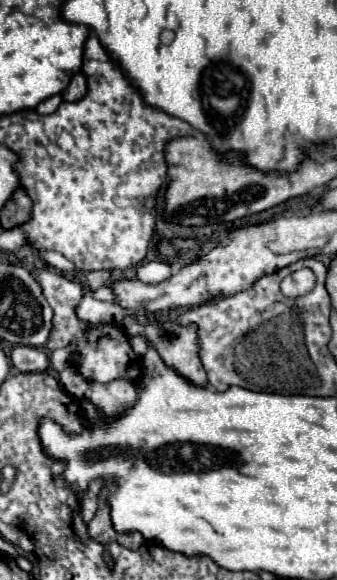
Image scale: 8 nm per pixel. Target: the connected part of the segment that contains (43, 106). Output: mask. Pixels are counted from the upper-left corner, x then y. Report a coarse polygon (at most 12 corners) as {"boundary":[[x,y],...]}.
{"boundary":[[58,94],[36,106],[38,114],[52,114],[60,106]]}

